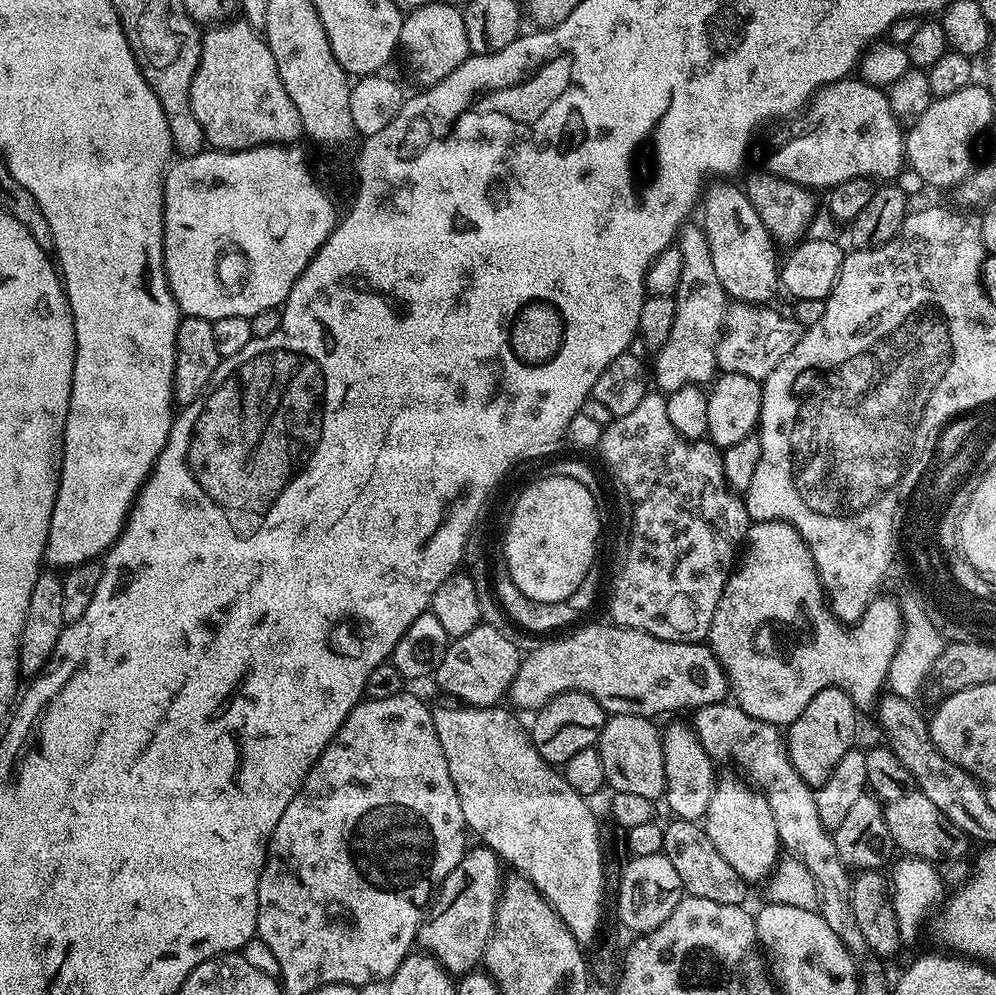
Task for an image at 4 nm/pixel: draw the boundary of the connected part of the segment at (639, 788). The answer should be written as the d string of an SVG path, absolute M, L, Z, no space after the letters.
M634 714L609 715L605 719L600 731L598 751L602 758L604 779L613 793L639 794L653 802L663 797L666 786L664 741L661 729L656 729L652 724L655 723L649 717Z

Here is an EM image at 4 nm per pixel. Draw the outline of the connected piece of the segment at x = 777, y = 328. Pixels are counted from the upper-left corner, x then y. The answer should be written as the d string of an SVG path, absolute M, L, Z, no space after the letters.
M733 305L728 311L721 340L716 348L716 365L723 372L744 374L763 381L798 344L802 332L803 328L796 319L781 317L773 307Z

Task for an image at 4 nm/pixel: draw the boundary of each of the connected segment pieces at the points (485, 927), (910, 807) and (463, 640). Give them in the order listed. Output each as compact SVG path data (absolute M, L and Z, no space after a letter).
M469 847L458 866L450 870L420 923L419 947L435 956L445 971L456 978L473 971L483 961L492 927L496 924L496 905L502 893L500 857L494 850L475 847Z
M914 790L898 798L898 802L884 804L883 810L892 843L899 851L901 848L901 853L929 862L962 860L969 855L970 838L961 828L954 826L954 822L950 822L950 818L946 818L946 814L926 798L926 794Z
M481 622L474 630L470 630L470 634L462 634L455 637L449 643L446 650L446 658L442 658L442 662L438 666L438 670L434 673L434 681L448 696L453 696L453 701L459 702L464 706L474 708L491 708L499 705L500 700L509 695L512 683L514 682L514 674L518 670L522 652L516 649L516 644L504 632L499 632L494 625L488 622Z

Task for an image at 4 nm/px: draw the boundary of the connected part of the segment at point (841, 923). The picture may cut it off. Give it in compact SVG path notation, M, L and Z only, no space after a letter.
M732 702L697 708L694 716L696 737L708 755L713 758L729 756L744 771L743 779L766 798L770 814L774 814L774 826L778 826L781 849L800 862L814 878L818 911L821 918L826 920L826 925L834 930L848 949L861 947L864 944L862 930L858 930L858 922L854 922L854 910L850 902L850 869L838 854L833 833L824 828L822 818L818 818L815 791L802 782L798 770L794 770L790 762L785 733L775 724L762 722L746 714Z

